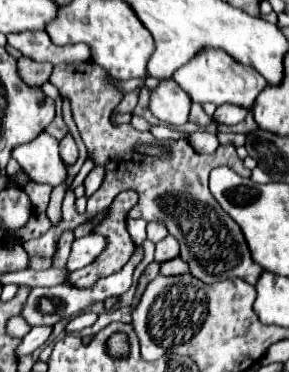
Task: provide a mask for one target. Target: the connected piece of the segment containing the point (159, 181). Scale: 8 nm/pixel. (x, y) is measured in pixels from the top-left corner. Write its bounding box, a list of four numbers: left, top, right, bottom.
[50,62,262,284]

